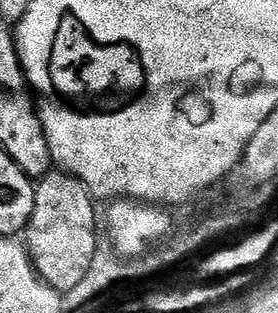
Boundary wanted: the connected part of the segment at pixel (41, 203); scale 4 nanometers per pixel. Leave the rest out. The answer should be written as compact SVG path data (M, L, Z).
M59 170L45 171L44 175L35 181L36 197L34 210L30 214L30 222L26 229L26 247L28 257L36 267L36 272L44 279L44 283L56 289L61 294L67 294L71 288L79 289L87 270L98 259L96 253L96 208L94 197L88 187L78 178L68 172Z

